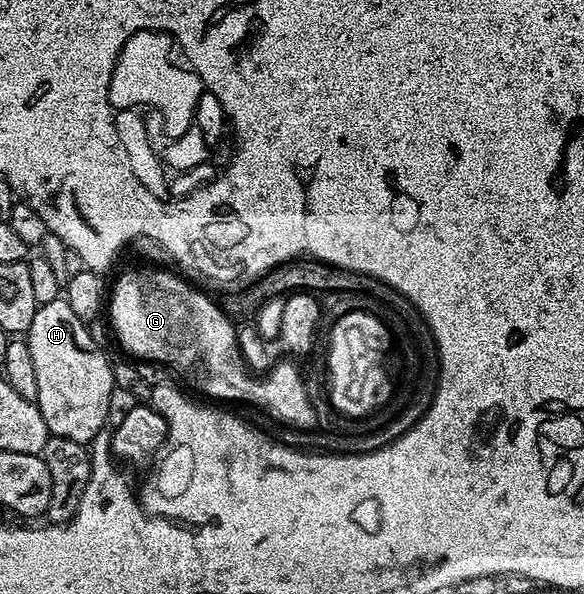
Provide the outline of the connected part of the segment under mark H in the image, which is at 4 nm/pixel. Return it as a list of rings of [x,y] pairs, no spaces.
[[[58,297],[49,304],[38,306],[27,332],[31,361],[35,361],[35,381],[39,385],[35,402],[37,408],[41,410],[41,416],[50,435],[71,437],[71,441],[79,441],[86,445],[92,444],[92,439],[101,430],[106,430],[107,405],[111,401],[111,393],[115,386],[110,360],[105,360],[104,353],[89,336],[89,330],[82,319],[75,317],[69,302],[64,297]]]

